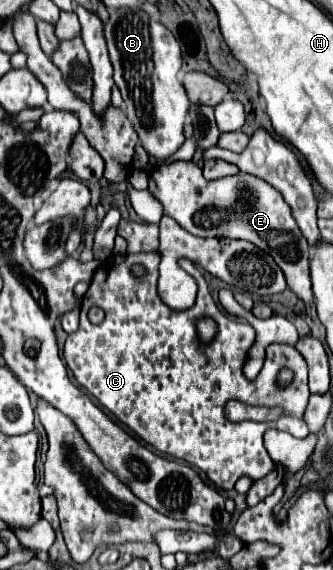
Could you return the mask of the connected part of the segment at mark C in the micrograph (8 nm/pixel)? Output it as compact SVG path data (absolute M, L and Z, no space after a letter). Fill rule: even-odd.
M158 252L112 256L100 264L100 268L96 270L96 274L90 282L90 288L82 300L80 328L74 334L70 334L64 344L64 360L80 386L84 386L124 426L128 426L132 432L136 432L144 442L154 446L158 452L168 454L178 460L186 460L192 466L204 470L206 476L222 490L232 490L236 480L242 476L260 480L274 470L274 464L262 444L264 430L278 428L278 430L290 432L294 436L306 436L306 432L308 432L306 422L302 420L302 412L304 412L304 406L308 404L308 396L310 396L306 360L290 344L270 344L266 348L264 368L260 370L258 378L254 382L248 382L240 370L242 370L242 364L246 358L246 350L254 342L254 328L248 322L234 320L232 316L228 316L224 310L220 310L216 306L214 298L208 292L208 284L204 280L202 272L186 258L180 260L180 266L198 284L196 304L188 310L168 308L162 302L162 298L158 296L158 288L156 288L158 264L160 264ZM132 264L146 266L148 274L144 280L132 278L132 274L130 274ZM92 306L100 306L106 312L104 322L98 326L90 324L90 320L86 318L88 308L92 308ZM202 316L210 316L218 322L218 334L212 340L212 344L202 344L197 338L196 321ZM282 368L290 368L290 372L294 372L292 384L286 384L286 386L278 384L278 372ZM228 400L240 400L240 402L252 404L252 406L282 406L286 414L278 422L238 422L238 424L234 424L224 418L224 404Z

